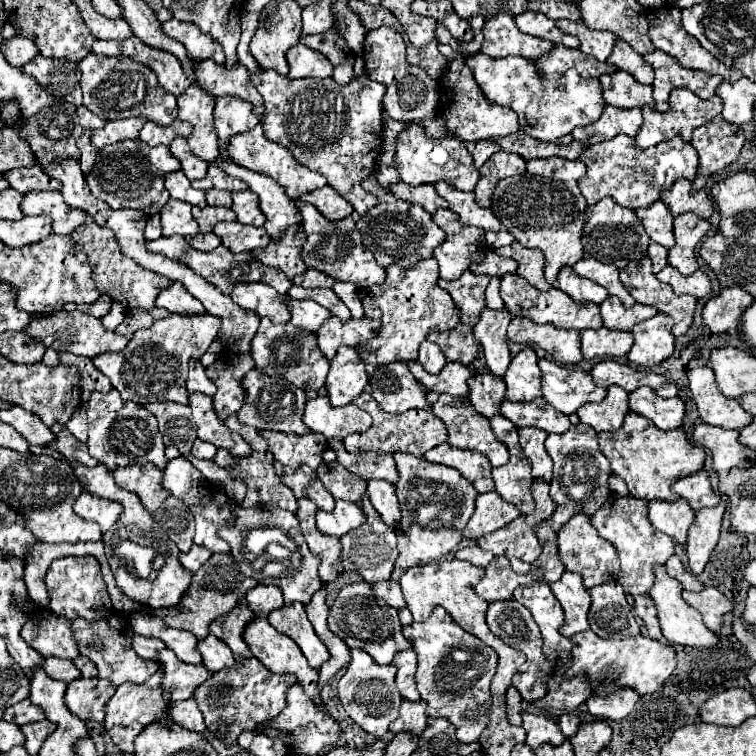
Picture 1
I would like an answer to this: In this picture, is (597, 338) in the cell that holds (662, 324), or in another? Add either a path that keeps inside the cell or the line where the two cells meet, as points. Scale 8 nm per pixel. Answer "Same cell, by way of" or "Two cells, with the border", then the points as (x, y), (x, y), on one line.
Two cells, with the border (625, 357), (628, 354), (628, 351), (630, 351), (630, 349), (632, 348), (632, 345), (634, 344), (634, 338), (632, 337), (631, 332)

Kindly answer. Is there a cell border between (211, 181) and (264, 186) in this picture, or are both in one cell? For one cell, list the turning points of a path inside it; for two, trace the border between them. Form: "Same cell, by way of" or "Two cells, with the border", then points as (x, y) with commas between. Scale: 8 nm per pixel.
Two cells, with the border (214, 162), (219, 168), (224, 170), (226, 175), (231, 175), (245, 181), (248, 184), (249, 190)

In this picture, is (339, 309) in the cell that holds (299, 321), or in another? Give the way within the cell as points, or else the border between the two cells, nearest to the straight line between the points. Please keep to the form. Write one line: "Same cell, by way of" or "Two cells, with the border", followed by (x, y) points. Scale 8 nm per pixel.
Two cells, with the border (287, 296), (299, 300), (307, 299), (315, 301), (316, 303), (322, 305), (322, 307), (328, 309), (328, 311), (330, 311), (331, 313), (331, 316)

